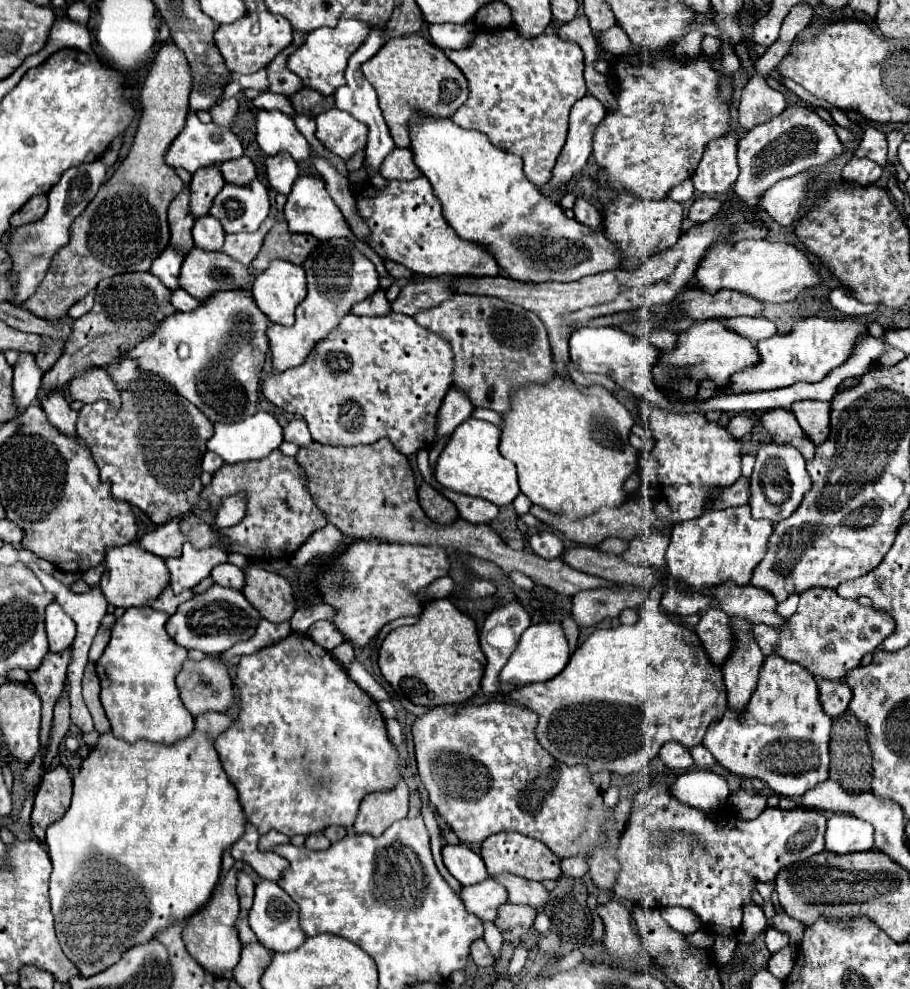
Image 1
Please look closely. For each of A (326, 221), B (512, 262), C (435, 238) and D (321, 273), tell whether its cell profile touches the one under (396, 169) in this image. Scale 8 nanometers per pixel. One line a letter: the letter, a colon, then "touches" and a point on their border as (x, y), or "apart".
A: apart
B: touches (414, 162)
C: touches (404, 180)
D: apart

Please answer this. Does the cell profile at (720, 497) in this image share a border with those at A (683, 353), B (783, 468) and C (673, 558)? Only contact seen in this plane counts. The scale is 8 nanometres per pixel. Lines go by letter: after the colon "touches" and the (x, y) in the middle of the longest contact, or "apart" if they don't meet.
A: apart
B: touches (748, 490)
C: touches (726, 508)

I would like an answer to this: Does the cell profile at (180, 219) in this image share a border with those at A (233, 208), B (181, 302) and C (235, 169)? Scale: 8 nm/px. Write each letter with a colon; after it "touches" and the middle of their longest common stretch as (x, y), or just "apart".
A: apart
B: apart
C: apart

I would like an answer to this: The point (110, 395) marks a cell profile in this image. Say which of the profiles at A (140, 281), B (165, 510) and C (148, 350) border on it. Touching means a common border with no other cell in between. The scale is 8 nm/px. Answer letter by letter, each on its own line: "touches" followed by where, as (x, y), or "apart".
A: touches (85, 369)
B: touches (107, 400)
C: apart

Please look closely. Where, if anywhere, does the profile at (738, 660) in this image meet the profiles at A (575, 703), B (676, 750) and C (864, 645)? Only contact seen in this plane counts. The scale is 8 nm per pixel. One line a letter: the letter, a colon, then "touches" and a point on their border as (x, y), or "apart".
A: touches (724, 686)
B: apart
C: touches (756, 642)

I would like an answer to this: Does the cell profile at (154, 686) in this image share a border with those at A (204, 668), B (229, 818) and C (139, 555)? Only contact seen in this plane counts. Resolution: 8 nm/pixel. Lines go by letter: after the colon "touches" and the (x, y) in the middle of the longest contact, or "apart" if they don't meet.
A: touches (179, 692)
B: touches (152, 741)
C: touches (137, 607)

